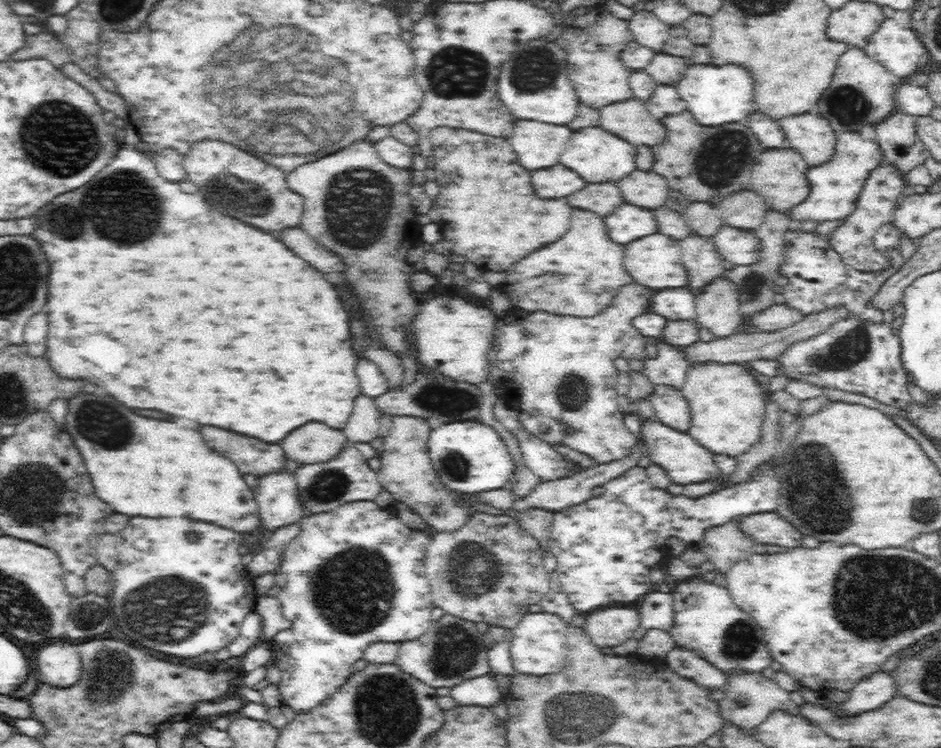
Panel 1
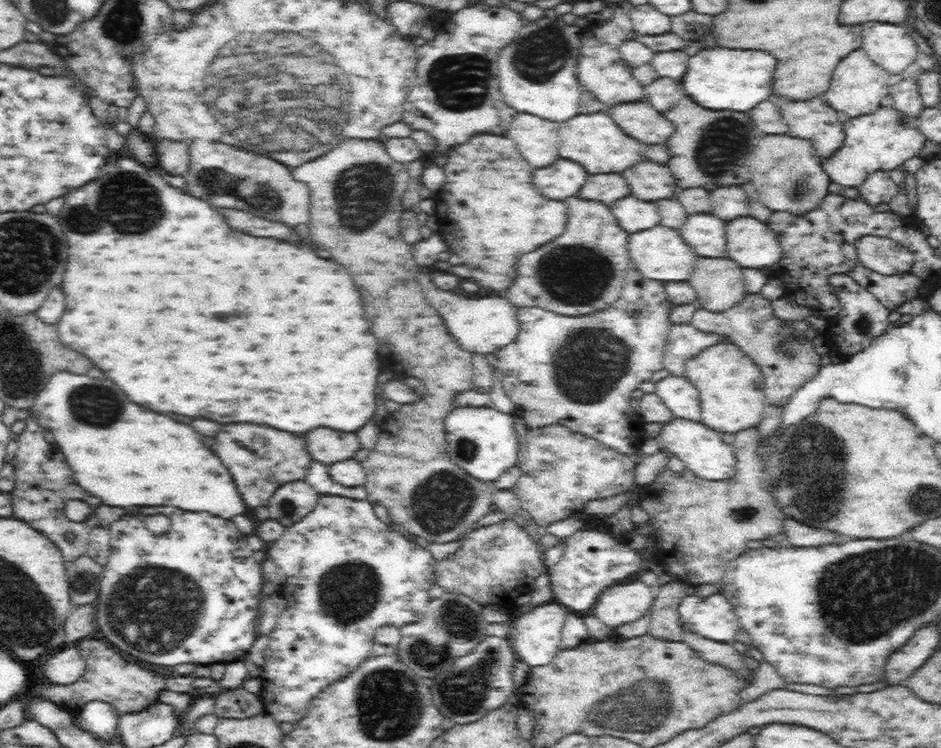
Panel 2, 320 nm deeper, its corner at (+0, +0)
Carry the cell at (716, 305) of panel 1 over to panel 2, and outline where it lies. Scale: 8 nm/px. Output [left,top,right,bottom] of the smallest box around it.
[688,257,747,315]

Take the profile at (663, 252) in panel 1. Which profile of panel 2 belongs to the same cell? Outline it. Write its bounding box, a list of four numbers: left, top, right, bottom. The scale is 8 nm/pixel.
[627,226,697,282]

